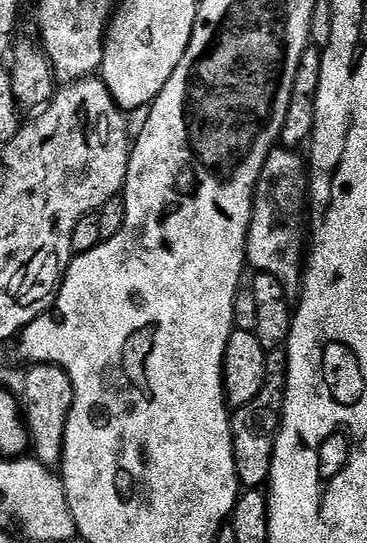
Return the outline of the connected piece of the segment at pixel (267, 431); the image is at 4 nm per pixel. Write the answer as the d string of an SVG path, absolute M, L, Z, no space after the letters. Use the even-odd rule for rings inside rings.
M279 348L267 353L266 373L266 386L260 392L260 396L256 396L256 400L248 404L237 407L230 420L238 481L246 488L262 488L270 481L274 445L278 430L282 427L282 405L286 395L285 349Z

